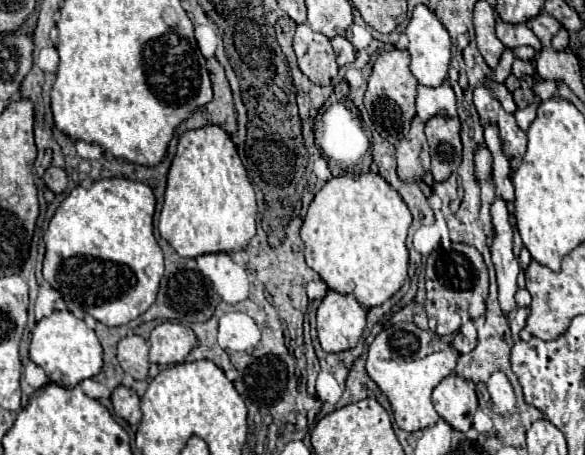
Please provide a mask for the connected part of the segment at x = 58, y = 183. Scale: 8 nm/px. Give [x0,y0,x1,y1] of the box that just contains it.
[43,166,67,194]

